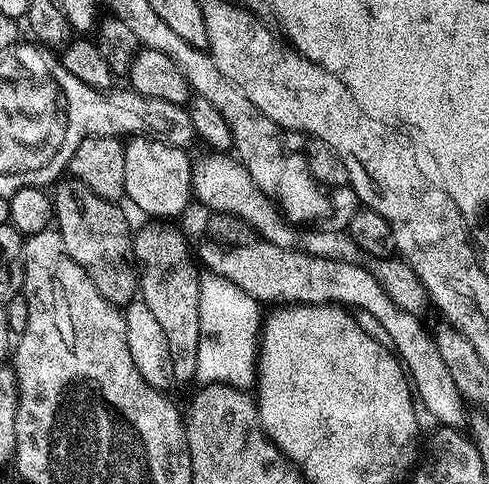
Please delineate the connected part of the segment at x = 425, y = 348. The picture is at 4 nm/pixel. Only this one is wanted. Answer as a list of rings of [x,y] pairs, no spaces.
[[[204,241],[200,247],[199,262],[208,266],[211,274],[218,275],[242,289],[252,299],[260,300],[261,304],[276,303],[272,305],[343,305],[345,308],[357,307],[360,313],[374,317],[382,329],[386,329],[386,340],[394,348],[395,354],[404,365],[409,380],[414,388],[417,400],[437,419],[440,427],[463,428],[466,423],[466,401],[461,398],[454,385],[454,377],[450,377],[450,369],[446,369],[446,361],[442,361],[442,353],[438,353],[438,345],[431,330],[424,328],[421,317],[415,311],[402,309],[390,299],[390,293],[382,289],[382,285],[375,279],[371,270],[360,263],[348,263],[345,259],[327,259],[317,255],[308,255],[304,251],[287,251],[278,249],[278,245],[270,245],[257,241],[250,245],[223,248],[219,243]]]

